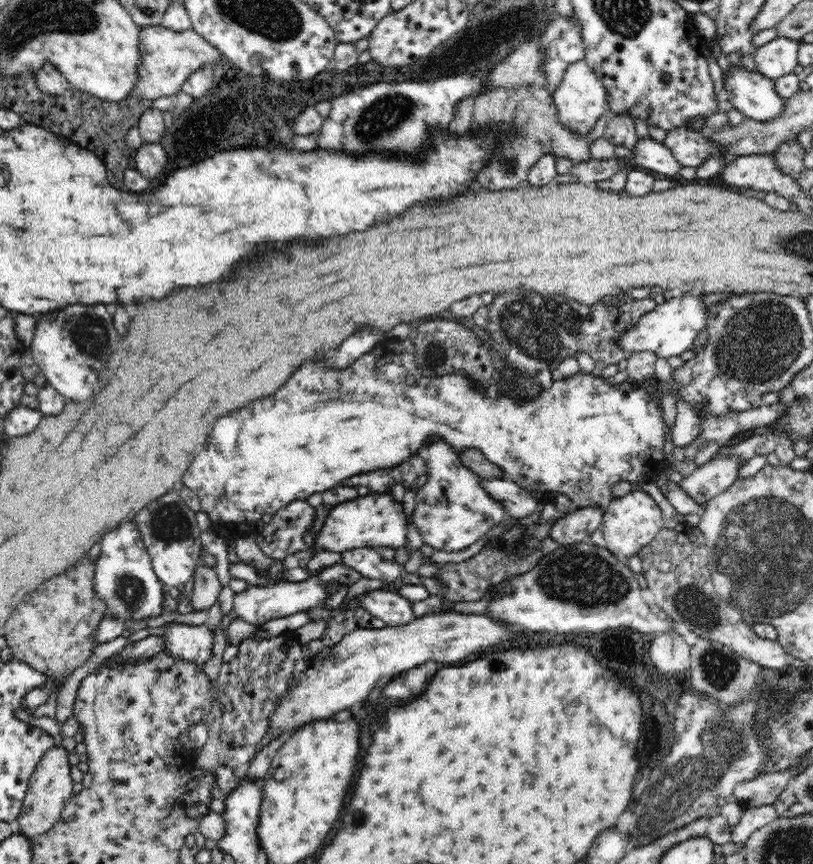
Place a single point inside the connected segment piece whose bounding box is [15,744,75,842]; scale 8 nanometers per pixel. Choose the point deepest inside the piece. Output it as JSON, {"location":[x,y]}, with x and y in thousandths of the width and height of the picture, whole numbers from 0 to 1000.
{"location":[62,911]}

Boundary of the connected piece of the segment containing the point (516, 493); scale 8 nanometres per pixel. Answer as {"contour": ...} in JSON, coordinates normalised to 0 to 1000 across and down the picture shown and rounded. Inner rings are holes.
{"contour":[[[625,552],[617,554],[592,556],[593,565],[603,572],[603,575],[615,580],[626,598],[632,601],[647,600],[662,595],[667,587],[664,578],[657,572],[642,565]]]}

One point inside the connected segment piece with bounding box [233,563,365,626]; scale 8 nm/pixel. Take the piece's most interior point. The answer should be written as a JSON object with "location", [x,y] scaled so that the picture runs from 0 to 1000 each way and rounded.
{"location":[316,700]}

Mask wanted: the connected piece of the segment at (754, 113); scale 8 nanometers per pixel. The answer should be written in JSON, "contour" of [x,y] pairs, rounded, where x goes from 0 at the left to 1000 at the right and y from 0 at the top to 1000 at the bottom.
{"contour":[[[900,78],[892,103],[902,125],[923,139],[945,142],[967,127],[968,112],[954,103],[952,93],[932,82]]]}

